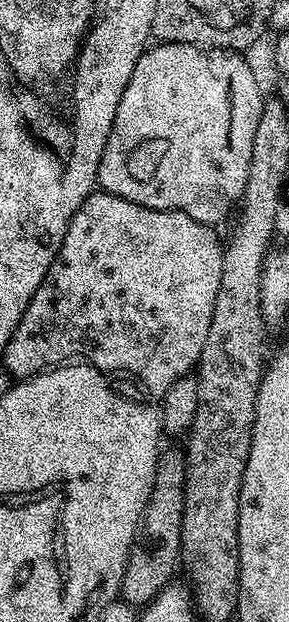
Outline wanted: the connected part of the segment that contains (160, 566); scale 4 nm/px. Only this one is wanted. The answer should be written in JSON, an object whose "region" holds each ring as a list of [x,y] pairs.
{"region":[[[182,447],[160,451],[157,458],[157,474],[149,502],[143,511],[143,519],[137,525],[135,542],[127,555],[123,571],[122,599],[132,606],[151,604],[161,590],[172,583],[175,567],[181,564],[181,526],[185,510],[185,486],[187,485],[187,453]]]}

